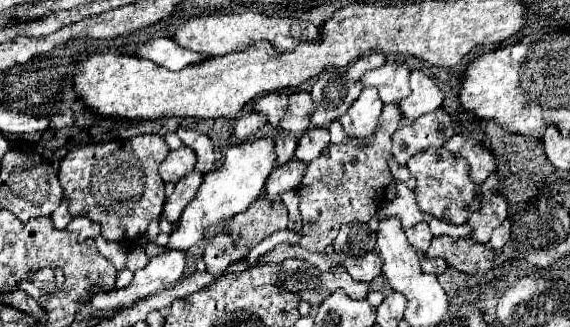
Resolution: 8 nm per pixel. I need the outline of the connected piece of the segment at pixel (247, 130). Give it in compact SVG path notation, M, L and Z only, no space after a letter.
M247 112L247 114L243 114L243 116L239 116L235 120L233 134L235 134L235 138L239 142L243 142L243 140L255 136L265 124L267 124L267 116L265 114L261 114L261 112Z

